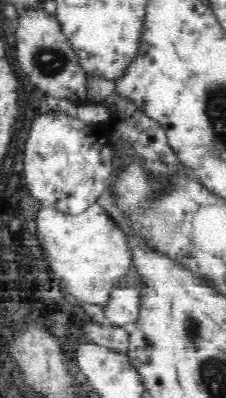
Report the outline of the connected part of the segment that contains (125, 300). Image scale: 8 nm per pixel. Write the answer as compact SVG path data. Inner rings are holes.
M133 272L126 276L123 287L111 294L111 299L103 306L106 324L112 327L122 327L134 322L140 310L140 299L137 298L136 279Z

